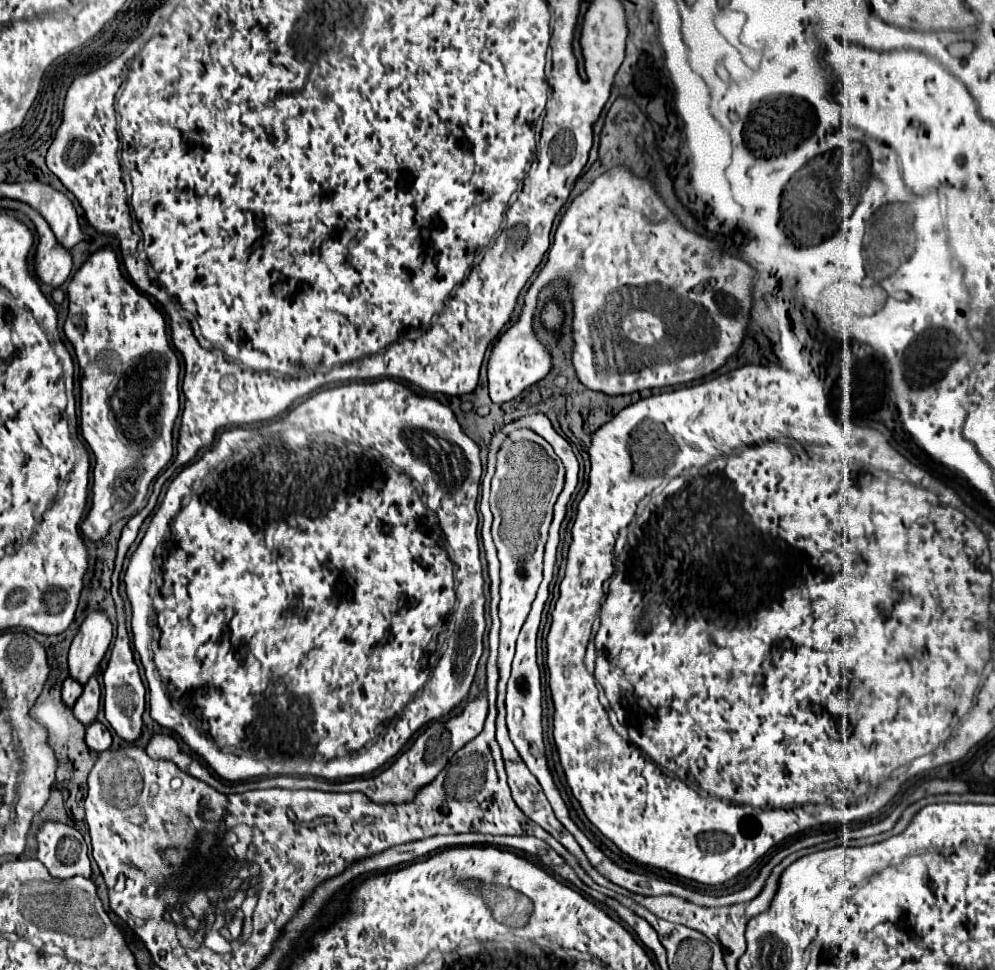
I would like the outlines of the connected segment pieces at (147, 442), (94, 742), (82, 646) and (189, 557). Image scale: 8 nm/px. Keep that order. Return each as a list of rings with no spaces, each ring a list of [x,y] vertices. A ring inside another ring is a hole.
[[[103,249],[101,253],[95,253],[89,263],[85,263],[73,277],[73,281],[69,283],[66,289],[67,298],[69,301],[69,315],[67,315],[67,321],[65,321],[65,337],[73,343],[75,347],[75,355],[77,355],[77,361],[79,361],[79,367],[81,367],[81,435],[83,439],[87,441],[87,445],[91,447],[93,455],[95,455],[95,467],[93,467],[93,505],[91,505],[91,511],[87,515],[87,519],[83,521],[81,529],[83,529],[83,535],[97,541],[101,537],[105,537],[105,533],[109,531],[109,527],[121,519],[121,517],[127,517],[127,515],[133,515],[141,509],[145,497],[147,497],[147,491],[149,491],[149,485],[151,481],[157,477],[157,473],[171,461],[173,457],[173,443],[171,443],[171,433],[173,433],[173,425],[175,425],[175,419],[177,419],[177,413],[179,413],[179,359],[175,355],[175,349],[171,347],[169,343],[169,337],[165,333],[165,317],[163,313],[151,303],[149,297],[145,297],[139,289],[135,289],[135,285],[131,281],[127,281],[119,269],[119,261],[115,257],[113,251],[109,249]],[[91,269],[101,269],[99,273],[105,273],[103,277],[99,277],[97,285],[93,283],[93,271]]]
[[[93,721],[87,731],[85,731],[85,741],[93,751],[105,751],[111,745],[111,733],[107,731],[107,727],[99,721]]]
[[[91,611],[85,617],[69,649],[69,675],[73,679],[87,683],[87,679],[95,675],[111,643],[111,631],[113,625],[105,611]]]
[[[383,378],[383,379],[381,379],[381,381],[373,381],[373,383],[347,383],[347,385],[337,385],[337,387],[329,387],[329,389],[323,389],[323,391],[317,391],[317,393],[313,393],[313,395],[309,395],[309,397],[306,397],[306,398],[304,398],[304,399],[303,399],[303,401],[301,401],[301,403],[299,403],[299,405],[297,405],[297,407],[295,407],[295,409],[291,409],[291,405],[290,405],[290,407],[289,407],[289,409],[287,409],[287,411],[283,411],[283,413],[281,413],[281,415],[277,415],[277,417],[275,417],[275,419],[268,419],[268,420],[267,420],[267,421],[258,421],[258,422],[257,422],[257,423],[250,423],[250,424],[249,424],[249,425],[240,425],[240,426],[239,426],[239,425],[231,425],[231,426],[229,426],[229,427],[225,427],[225,428],[223,428],[223,429],[218,429],[218,430],[221,430],[221,433],[220,433],[220,434],[219,434],[219,436],[218,436],[218,437],[217,437],[217,441],[216,441],[216,440],[213,440],[213,443],[212,443],[212,445],[211,445],[211,446],[209,446],[209,447],[202,447],[202,448],[201,448],[201,449],[200,449],[200,450],[203,450],[203,451],[205,451],[205,452],[207,452],[207,453],[205,453],[205,452],[204,452],[204,453],[203,453],[203,457],[201,457],[201,459],[197,459],[197,460],[199,460],[199,461],[197,461],[197,463],[194,463],[194,462],[192,462],[192,460],[191,460],[191,461],[190,461],[190,462],[189,462],[189,463],[187,463],[187,465],[184,465],[184,466],[183,466],[183,467],[179,467],[179,468],[181,468],[181,473],[178,473],[178,474],[179,474],[179,475],[177,475],[177,477],[175,477],[175,475],[172,475],[172,476],[171,476],[171,478],[170,478],[170,479],[169,479],[169,480],[170,480],[170,483],[171,483],[171,485],[170,485],[170,484],[169,484],[169,487],[168,487],[168,489],[167,489],[167,493],[165,493],[165,499],[163,499],[163,503],[161,503],[161,505],[159,505],[159,509],[157,509],[157,513],[155,513],[155,515],[153,515],[153,519],[151,519],[151,523],[149,523],[149,527],[147,527],[147,533],[145,533],[145,537],[143,537],[143,539],[141,539],[141,543],[139,543],[139,547],[137,547],[137,549],[135,549],[135,553],[133,553],[133,555],[131,555],[131,561],[129,561],[129,567],[127,567],[127,571],[125,571],[125,583],[127,583],[127,595],[129,595],[129,601],[131,601],[131,607],[133,607],[133,617],[131,617],[131,629],[133,629],[133,645],[135,645],[135,649],[137,649],[137,653],[139,653],[139,657],[141,657],[141,663],[143,663],[143,667],[145,667],[145,677],[147,677],[147,685],[149,685],[149,695],[151,695],[151,717],[153,717],[153,719],[155,719],[155,721],[157,721],[157,723],[159,723],[159,725],[161,725],[161,727],[167,727],[167,729],[173,729],[173,731],[177,731],[177,733],[179,733],[179,735],[181,735],[181,737],[183,737],[183,741],[185,741],[185,743],[187,743],[187,745],[189,745],[189,747],[191,747],[191,749],[193,749],[193,753],[197,753],[197,755],[199,755],[199,757],[203,757],[203,759],[205,759],[205,761],[207,761],[207,765],[209,765],[209,767],[213,767],[213,769],[215,769],[215,773],[217,773],[217,775],[219,775],[219,777],[223,777],[223,779],[227,779],[227,781],[243,781],[243,779],[249,779],[249,777],[259,777],[259,775],[265,775],[265,777],[269,777],[269,775],[313,775],[313,777],[323,777],[323,779],[343,779],[343,777],[359,777],[359,775],[367,775],[367,773],[373,773],[373,771],[375,771],[375,769],[379,769],[379,767],[381,767],[381,765],[383,765],[383,763],[387,763],[387,761],[389,761],[389,759],[391,759],[391,757],[395,757],[395,755],[397,755],[397,753],[399,753],[399,751],[401,751],[401,747],[403,747],[403,745],[405,745],[405,743],[407,743],[407,741],[409,741],[409,739],[411,739],[411,735],[413,735],[413,733],[415,733],[415,731],[417,731],[417,729],[419,729],[419,727],[423,727],[423,725],[425,725],[425,723],[429,723],[429,721],[435,721],[435,719],[441,719],[441,717],[443,717],[443,715],[447,715],[447,713],[449,713],[449,711],[451,711],[451,709],[453,709],[453,707],[455,707],[455,705],[459,705],[459,703],[461,703],[461,701],[463,701],[463,699],[465,699],[465,697],[467,697],[467,695],[469,695],[469,689],[471,689],[471,683],[473,683],[473,677],[475,677],[475,669],[477,669],[477,667],[478,667],[478,663],[479,663],[479,660],[480,660],[480,658],[481,658],[481,639],[483,639],[483,637],[484,637],[484,633],[485,633],[485,629],[486,629],[486,621],[485,621],[485,617],[484,617],[484,614],[485,614],[485,602],[486,602],[486,599],[485,599],[485,595],[484,595],[484,593],[483,593],[483,583],[485,583],[485,581],[483,581],[483,569],[481,569],[481,559],[479,559],[479,543],[477,543],[477,509],[475,509],[475,505],[477,505],[477,491],[479,491],[479,479],[481,479],[481,459],[479,459],[479,447],[477,447],[477,445],[475,445],[475,443],[473,443],[473,441],[471,441],[471,439],[469,439],[469,437],[467,437],[467,435],[465,435],[465,433],[463,433],[463,431],[461,431],[461,427],[459,427],[459,423],[457,423],[457,419],[455,419],[455,415],[453,415],[453,411],[451,411],[451,409],[449,409],[449,407],[447,407],[447,405],[443,405],[443,403],[439,403],[439,401],[437,401],[437,399],[431,399],[431,397],[421,397],[421,395],[415,395],[415,393],[413,393],[413,391],[411,391],[411,389],[407,389],[407,387],[405,387],[405,385],[401,385],[401,383],[397,383],[397,381],[393,381],[393,379],[389,379],[389,378]],[[361,447],[367,447],[367,449],[377,449],[377,451],[379,451],[379,453],[381,453],[381,455],[383,455],[383,459],[387,459],[387,461],[391,461],[391,463],[393,463],[393,465],[397,465],[397,467],[399,467],[399,469],[401,469],[401,471],[397,471],[397,469],[395,469],[395,467],[393,467],[393,465],[391,465],[391,463],[383,463],[383,459],[379,459],[379,453],[377,453],[377,451],[367,451],[367,449],[361,449]],[[205,475],[207,475],[207,479],[205,479],[205,481],[203,481],[203,483],[205,483],[205,485],[207,485],[207,487],[205,487],[205,489],[203,489],[203,491],[195,491],[195,489],[193,489],[193,487],[191,487],[191,485],[193,485],[193,481],[195,481],[195,479],[201,479],[201,477],[205,477]],[[443,523],[445,523],[445,525],[449,525],[449,541],[445,541],[445,537],[443,537],[443,531],[441,531],[441,525],[443,525]],[[165,535],[167,535],[167,547],[163,547],[163,553],[161,553],[161,559],[159,559],[159,561],[157,561],[157,563],[159,563],[159,569],[157,569],[157,571],[153,571],[153,557],[155,557],[155,549],[157,549],[157,547],[159,547],[159,545],[161,545],[161,541],[163,541],[163,537],[165,537]],[[169,695],[171,695],[171,699],[175,699],[175,703],[179,703],[179,707],[183,707],[183,711],[181,711],[181,709],[175,709],[175,707],[173,707],[173,703],[171,703],[171,699],[169,699]]]

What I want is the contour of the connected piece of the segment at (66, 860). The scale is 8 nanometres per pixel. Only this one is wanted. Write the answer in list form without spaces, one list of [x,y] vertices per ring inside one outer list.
[[[43,821],[37,827],[37,859],[47,867],[53,877],[65,879],[91,875],[91,865],[87,857],[87,845],[83,835],[65,823]]]

